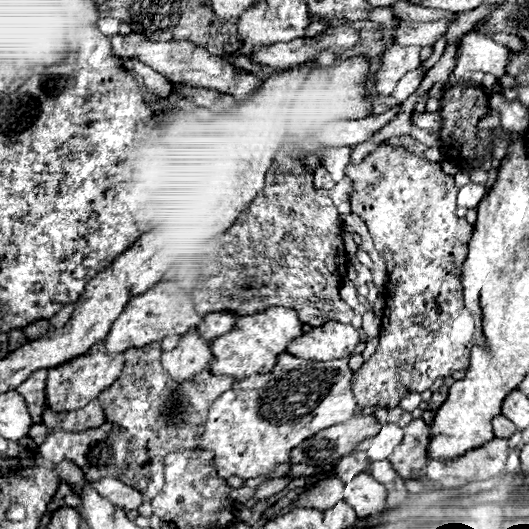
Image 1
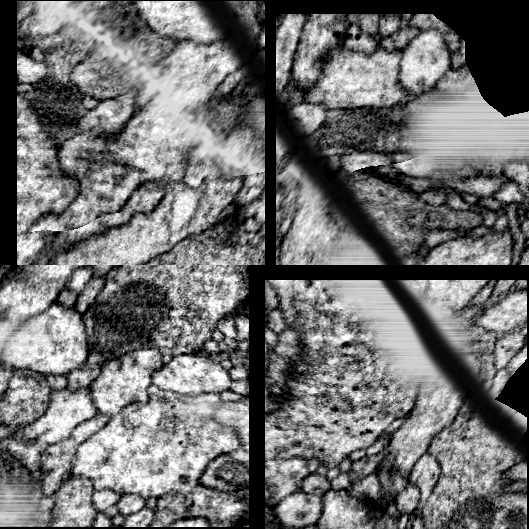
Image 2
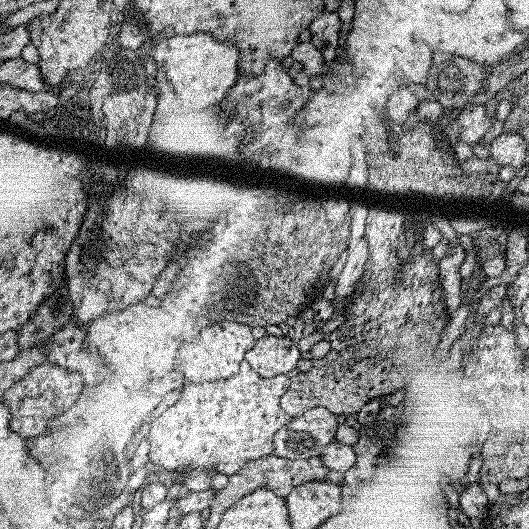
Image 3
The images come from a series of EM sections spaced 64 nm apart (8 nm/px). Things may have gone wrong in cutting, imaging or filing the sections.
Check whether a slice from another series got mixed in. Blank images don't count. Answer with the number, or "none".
none

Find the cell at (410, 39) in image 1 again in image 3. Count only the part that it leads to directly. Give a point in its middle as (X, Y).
(416, 61)

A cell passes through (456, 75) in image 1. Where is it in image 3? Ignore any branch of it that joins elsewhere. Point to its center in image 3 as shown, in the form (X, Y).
(473, 126)

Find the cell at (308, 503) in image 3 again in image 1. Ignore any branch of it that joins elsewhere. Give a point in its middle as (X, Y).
(363, 491)

